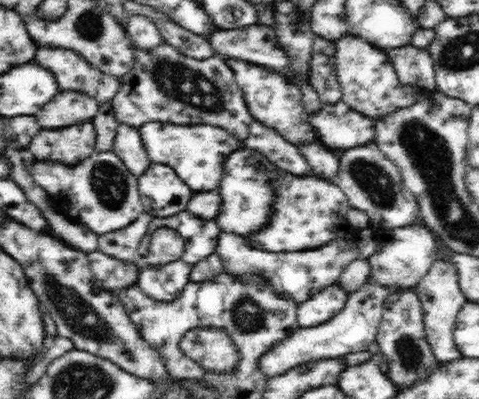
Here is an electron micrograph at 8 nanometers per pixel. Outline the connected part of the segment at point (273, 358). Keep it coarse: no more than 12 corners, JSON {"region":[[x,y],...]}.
{"region":[[363,283],[329,322],[265,352],[271,379],[307,362],[368,351],[391,289]]}

